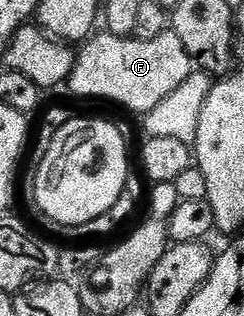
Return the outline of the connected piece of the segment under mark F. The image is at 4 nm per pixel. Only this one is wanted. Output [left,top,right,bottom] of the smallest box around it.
[67,30,195,114]

